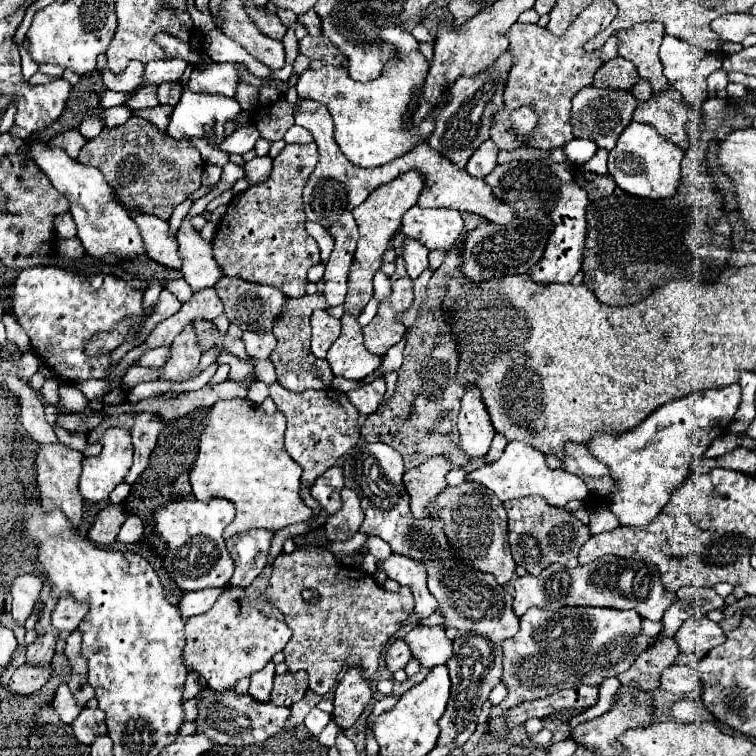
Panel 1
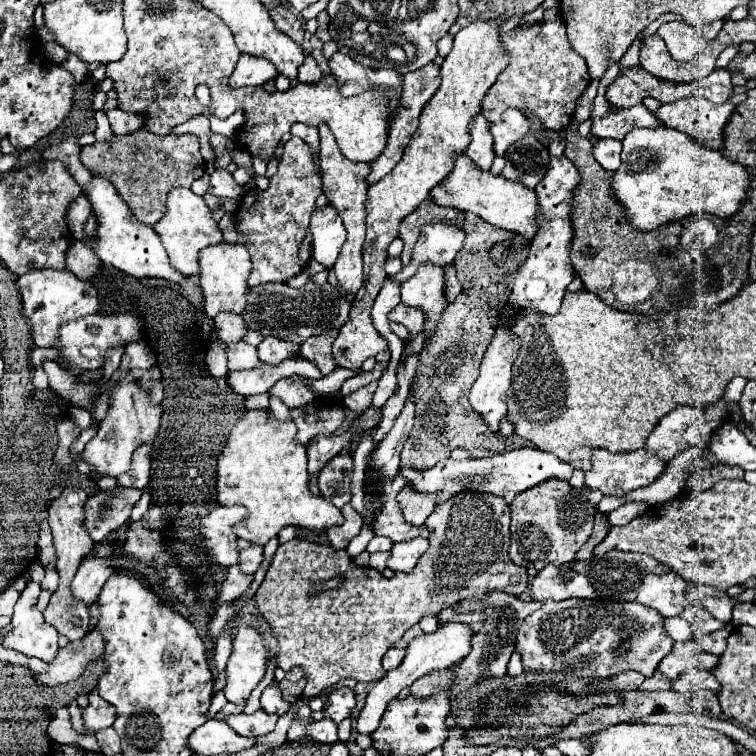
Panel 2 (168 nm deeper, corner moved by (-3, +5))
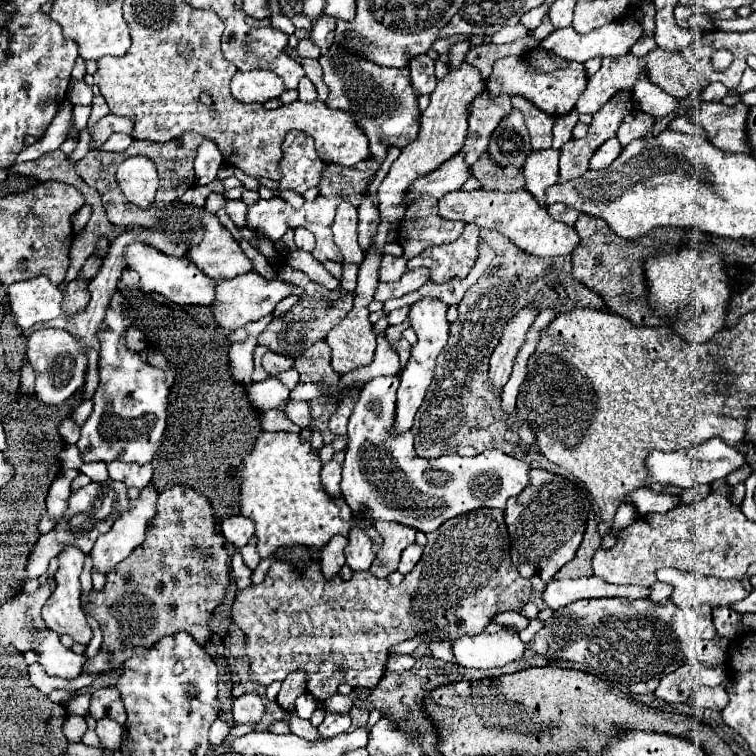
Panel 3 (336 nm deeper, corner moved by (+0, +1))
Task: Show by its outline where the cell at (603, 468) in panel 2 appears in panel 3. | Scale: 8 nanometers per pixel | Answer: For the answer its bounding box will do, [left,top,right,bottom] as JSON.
[647,437,745,489]

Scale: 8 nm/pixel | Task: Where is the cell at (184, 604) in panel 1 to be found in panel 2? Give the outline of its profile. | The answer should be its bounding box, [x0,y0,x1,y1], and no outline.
[212,565,252,607]

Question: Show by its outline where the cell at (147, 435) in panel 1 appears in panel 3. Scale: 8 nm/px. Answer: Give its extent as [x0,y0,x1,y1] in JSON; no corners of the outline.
[109,461,153,487]

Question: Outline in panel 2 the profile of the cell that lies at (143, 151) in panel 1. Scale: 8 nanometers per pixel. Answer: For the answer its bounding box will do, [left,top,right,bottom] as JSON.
[80,129,206,225]

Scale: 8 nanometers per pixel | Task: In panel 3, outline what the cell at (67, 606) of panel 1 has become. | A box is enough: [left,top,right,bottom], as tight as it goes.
[91,485,157,573]

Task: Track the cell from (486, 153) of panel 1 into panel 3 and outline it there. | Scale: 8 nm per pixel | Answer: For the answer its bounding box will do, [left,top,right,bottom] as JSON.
[405,155,471,205]

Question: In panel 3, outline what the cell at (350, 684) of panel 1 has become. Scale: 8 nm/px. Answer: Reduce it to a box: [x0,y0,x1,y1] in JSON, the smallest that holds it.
[319,713,351,737]

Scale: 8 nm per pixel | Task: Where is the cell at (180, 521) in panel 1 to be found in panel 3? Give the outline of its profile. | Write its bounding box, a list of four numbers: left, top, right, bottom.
[221,515,255,549]

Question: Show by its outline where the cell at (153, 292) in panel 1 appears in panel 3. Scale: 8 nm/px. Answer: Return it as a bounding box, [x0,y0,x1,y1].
[27,329,87,405]

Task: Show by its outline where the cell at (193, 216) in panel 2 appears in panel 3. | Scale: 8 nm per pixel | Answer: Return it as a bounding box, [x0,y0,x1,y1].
[189,213,255,279]

